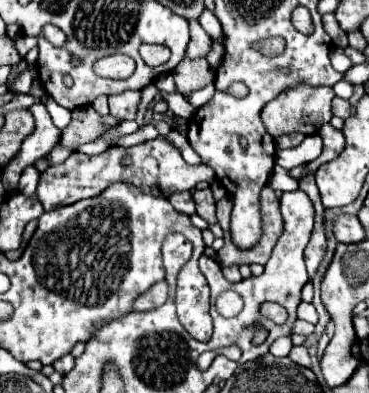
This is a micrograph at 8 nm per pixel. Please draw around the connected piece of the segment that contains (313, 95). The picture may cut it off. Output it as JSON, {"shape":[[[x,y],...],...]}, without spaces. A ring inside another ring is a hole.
{"shape":[[[300,84],[298,87],[284,90],[282,94],[278,94],[274,100],[270,100],[264,110],[262,110],[262,122],[266,126],[266,130],[278,138],[284,134],[292,134],[292,132],[300,132],[300,134],[316,134],[320,130],[322,124],[330,122],[332,118],[332,98],[334,98],[334,90],[331,87],[320,86],[312,87],[306,84]]]}

